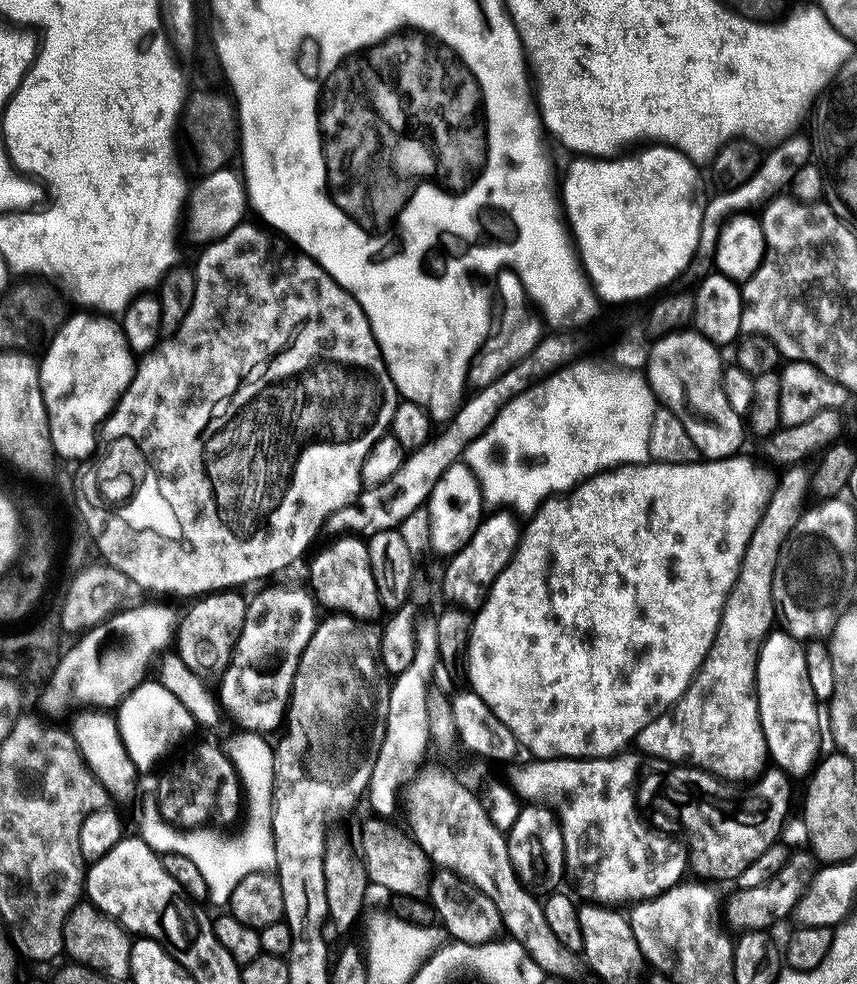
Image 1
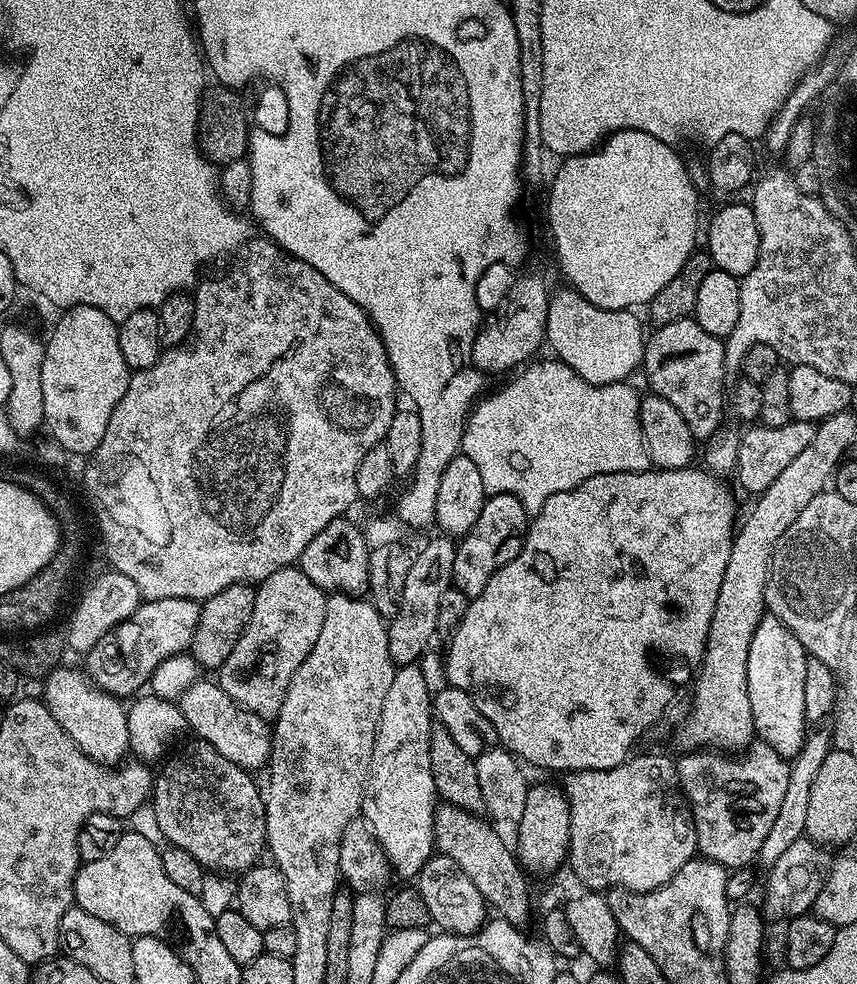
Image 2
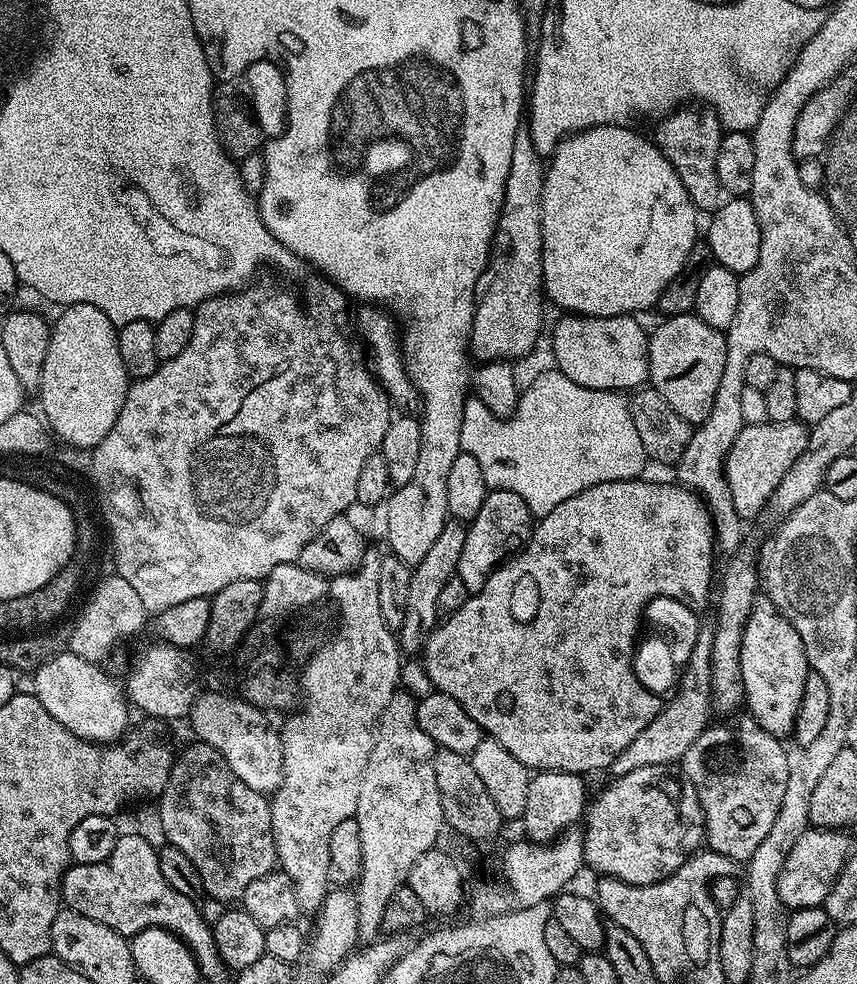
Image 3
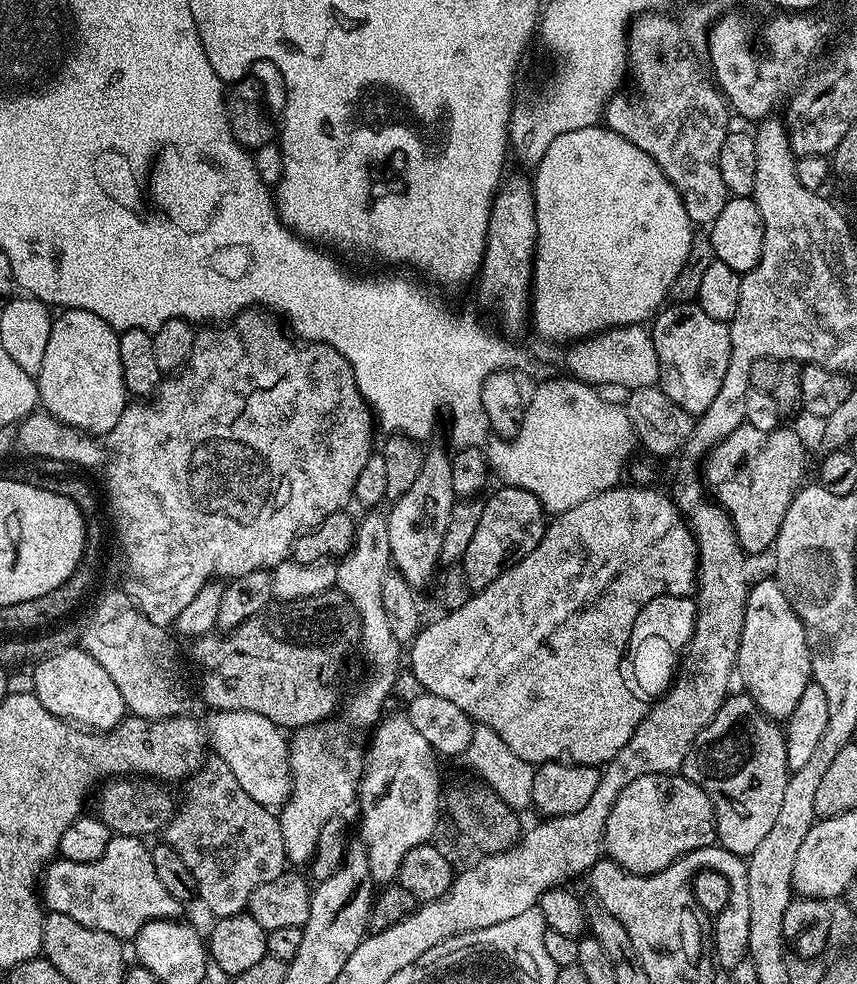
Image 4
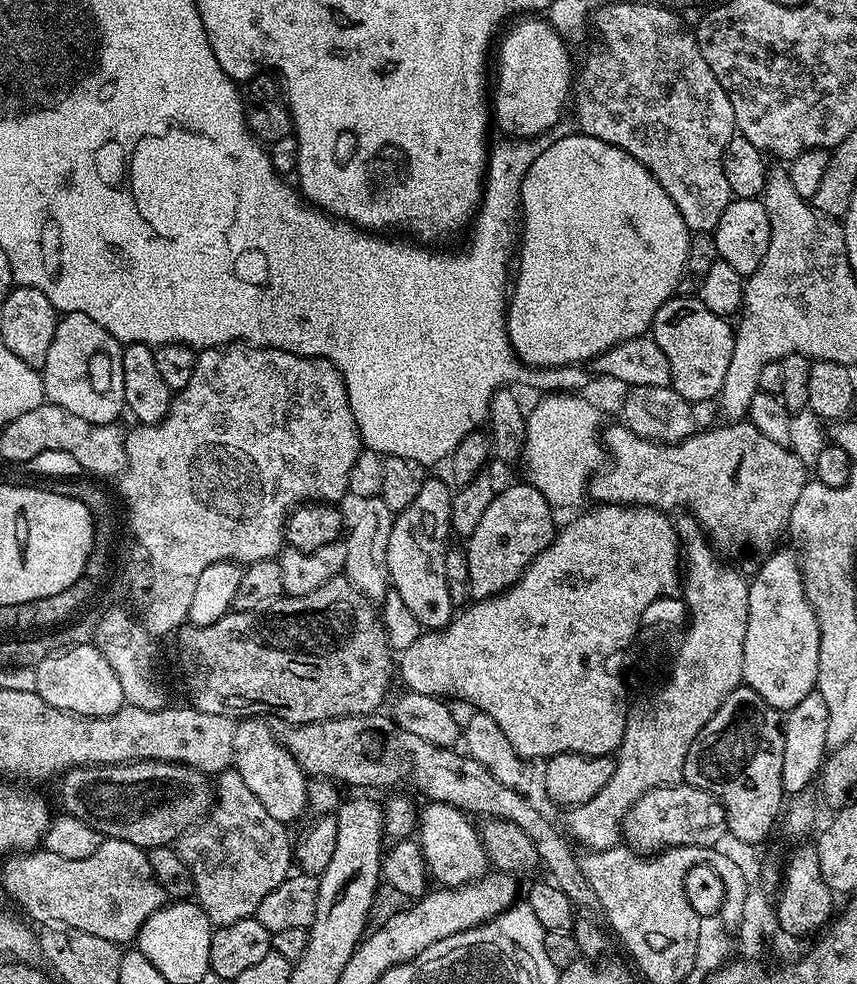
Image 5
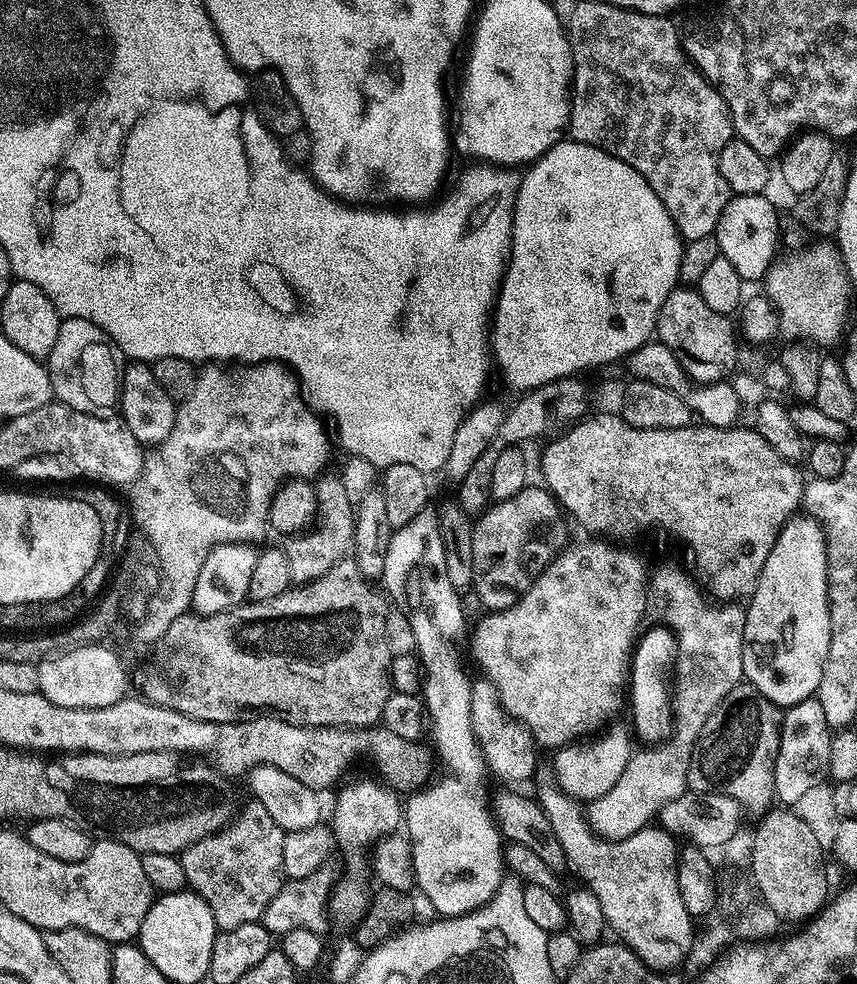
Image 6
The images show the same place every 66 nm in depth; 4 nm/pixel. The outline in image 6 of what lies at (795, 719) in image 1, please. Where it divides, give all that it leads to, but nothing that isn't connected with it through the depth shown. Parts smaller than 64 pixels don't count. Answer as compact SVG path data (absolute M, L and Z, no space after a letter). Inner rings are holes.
M807 514L797 515L785 524L784 529L778 534L774 542L774 550L770 550L770 558L766 558L766 566L762 566L762 574L756 583L756 589L746 604L744 614L744 641L742 642L742 666L744 667L744 680L758 689L770 703L779 706L781 709L790 710L798 702L813 699L820 691L822 682L822 666L824 655L830 650L830 608L828 606L828 581L827 581L827 560L825 558L825 542L823 540L823 529L816 520Z

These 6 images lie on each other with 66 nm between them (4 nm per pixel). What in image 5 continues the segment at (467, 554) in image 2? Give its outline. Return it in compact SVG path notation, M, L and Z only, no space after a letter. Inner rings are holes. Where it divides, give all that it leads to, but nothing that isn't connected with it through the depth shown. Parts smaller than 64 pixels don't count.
M532 483L512 484L497 491L474 534L466 540L470 566L468 585L476 600L489 600L513 588L534 558L552 545L558 531L552 513L554 508Z

